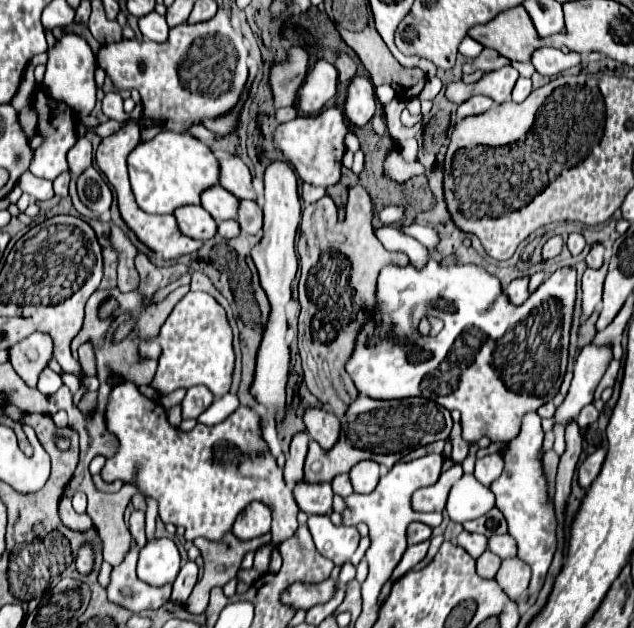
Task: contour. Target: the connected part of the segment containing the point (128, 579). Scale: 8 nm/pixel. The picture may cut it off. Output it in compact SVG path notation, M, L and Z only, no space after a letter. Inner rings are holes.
M131 544L131 550L125 556L123 564L113 568L113 572L111 572L111 584L107 588L107 596L111 602L121 604L131 612L161 608L165 602L169 602L173 586L165 584L161 588L155 588L155 586L139 580L135 574L137 554L139 554L139 550L135 548L135 544Z

